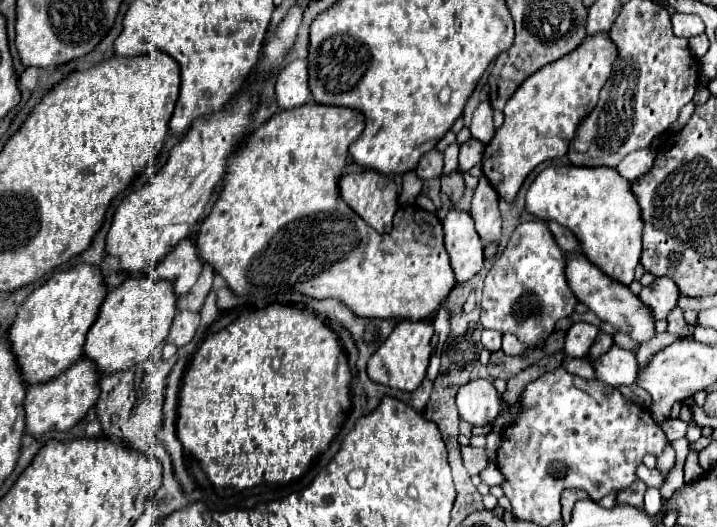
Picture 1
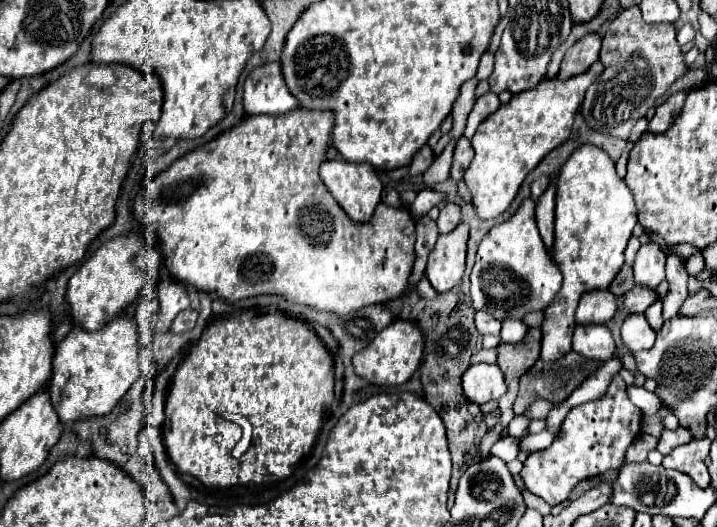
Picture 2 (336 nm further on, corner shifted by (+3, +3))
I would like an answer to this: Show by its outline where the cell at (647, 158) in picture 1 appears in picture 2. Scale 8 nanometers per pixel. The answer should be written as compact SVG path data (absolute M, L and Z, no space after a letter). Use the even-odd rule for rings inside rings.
M679 91L679 95L671 95L663 105L657 107L653 119L649 121L649 131L653 133L663 133L665 129L669 129L669 125L673 123L673 119L681 113L683 109L683 103L685 103L685 97L687 97L689 91Z

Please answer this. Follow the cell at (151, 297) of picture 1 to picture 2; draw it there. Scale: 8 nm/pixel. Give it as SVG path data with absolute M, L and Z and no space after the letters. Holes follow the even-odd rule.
M117 315L117 321L109 321L105 329L97 329L93 333L85 333L85 329L71 329L55 349L53 371L47 385L47 393L59 421L73 423L77 419L109 415L119 399L139 379L137 353L137 323L127 315Z

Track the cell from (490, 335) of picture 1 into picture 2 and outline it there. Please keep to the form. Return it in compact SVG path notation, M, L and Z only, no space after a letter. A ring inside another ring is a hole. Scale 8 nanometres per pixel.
M477 311L475 313L475 327L477 327L479 335L499 335L501 321L497 321L493 315L489 315L485 311Z

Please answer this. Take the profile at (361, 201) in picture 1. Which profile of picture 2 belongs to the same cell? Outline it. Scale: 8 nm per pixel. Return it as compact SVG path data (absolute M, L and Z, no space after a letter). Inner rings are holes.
M331 159L321 165L319 175L321 175L325 187L329 189L329 193L341 205L341 209L351 217L351 221L365 223L373 217L377 203L381 201L383 185L369 163L349 163L349 161L341 161L341 159Z

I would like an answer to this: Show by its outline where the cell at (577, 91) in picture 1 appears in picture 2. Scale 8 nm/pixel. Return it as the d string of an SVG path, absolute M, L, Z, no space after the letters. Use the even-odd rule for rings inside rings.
M597 61L593 67L567 81L543 79L527 93L513 95L507 105L501 105L497 113L489 115L471 139L475 157L465 171L465 185L473 197L475 215L483 221L495 219L505 213L527 173L555 147L567 141L573 117L583 103L587 87L603 73L603 63Z

